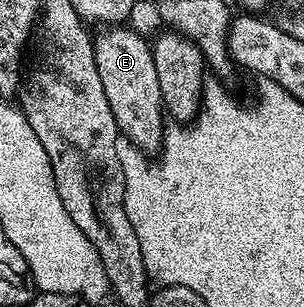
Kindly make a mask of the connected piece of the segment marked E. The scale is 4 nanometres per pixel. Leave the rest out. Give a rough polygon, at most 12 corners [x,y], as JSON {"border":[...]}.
{"border":[[112,24],[92,44],[121,135],[156,152],[166,129],[149,39]]}

